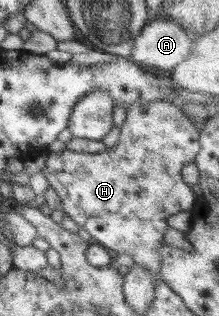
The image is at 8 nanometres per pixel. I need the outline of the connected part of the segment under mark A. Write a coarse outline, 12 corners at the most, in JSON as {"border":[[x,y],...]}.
{"border":[[151,18],[129,58],[171,72],[190,56],[178,23]]}

